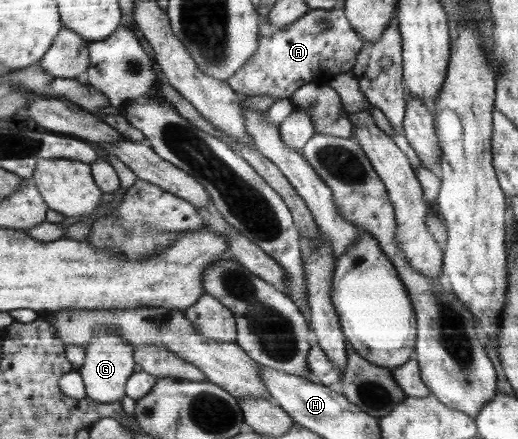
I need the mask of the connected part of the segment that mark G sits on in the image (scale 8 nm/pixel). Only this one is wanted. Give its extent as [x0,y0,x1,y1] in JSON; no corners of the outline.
[78,330,136,403]

